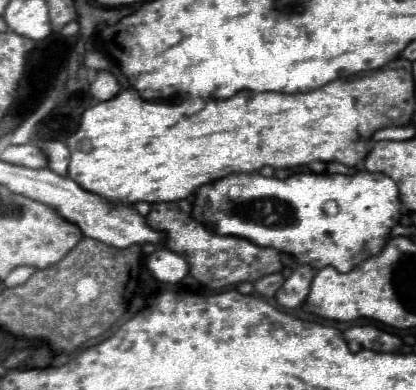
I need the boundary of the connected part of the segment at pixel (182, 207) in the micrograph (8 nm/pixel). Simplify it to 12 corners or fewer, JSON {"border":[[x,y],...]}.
{"border":[[189,200],[153,204],[151,228],[219,290],[283,270],[275,248],[219,236]]}

